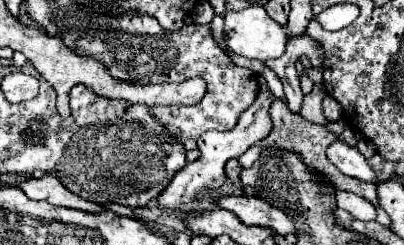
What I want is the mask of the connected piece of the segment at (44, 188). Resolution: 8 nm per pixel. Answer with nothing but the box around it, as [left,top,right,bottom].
[18,177,108,213]

